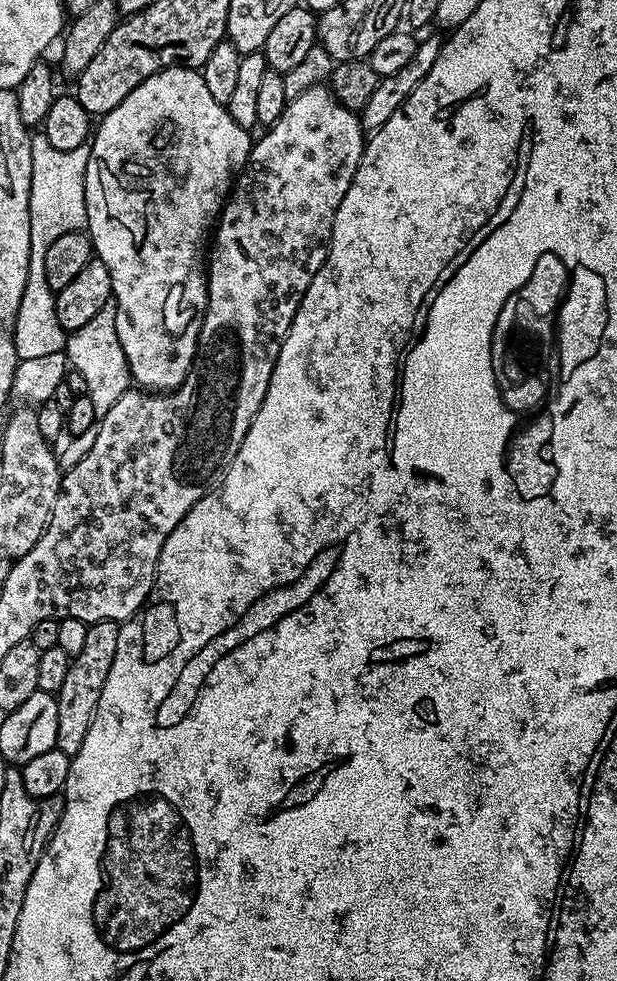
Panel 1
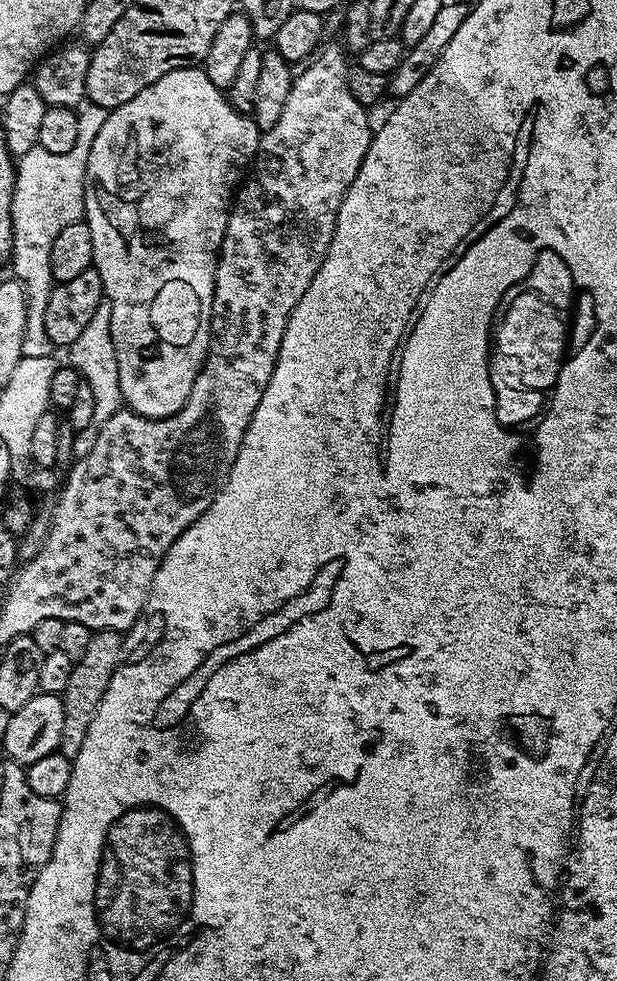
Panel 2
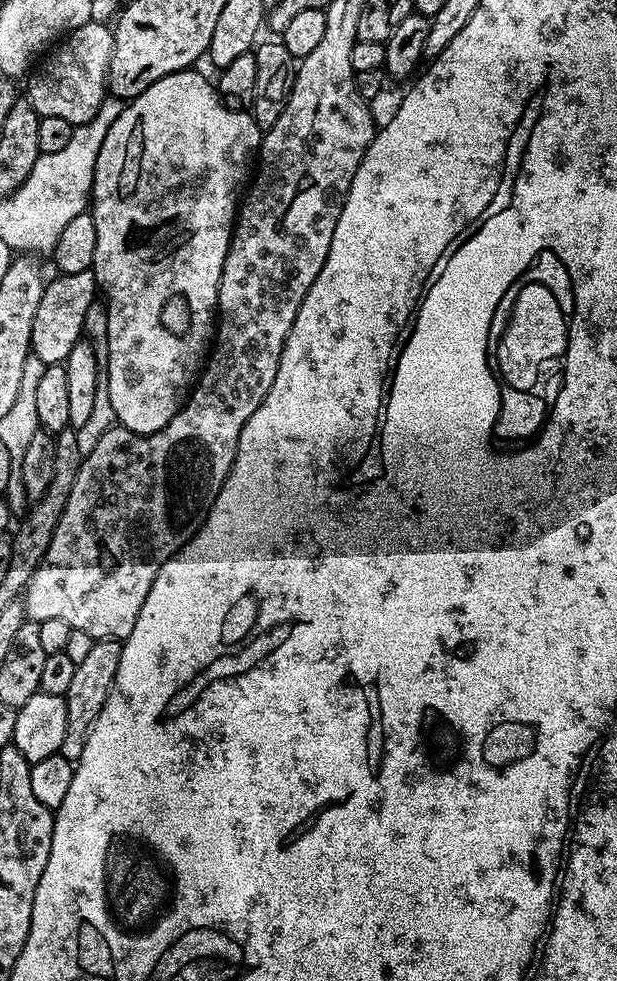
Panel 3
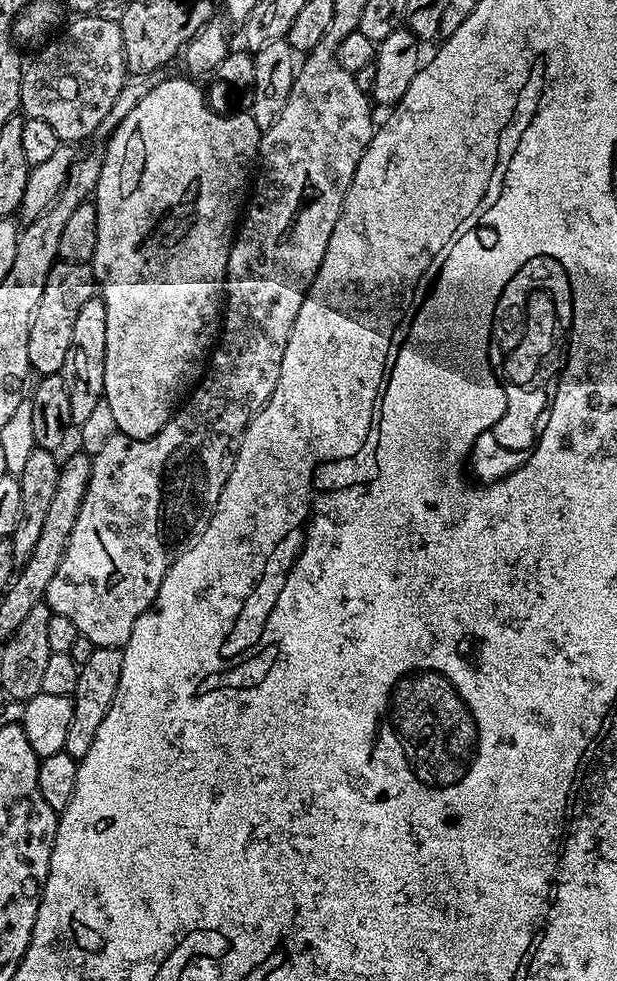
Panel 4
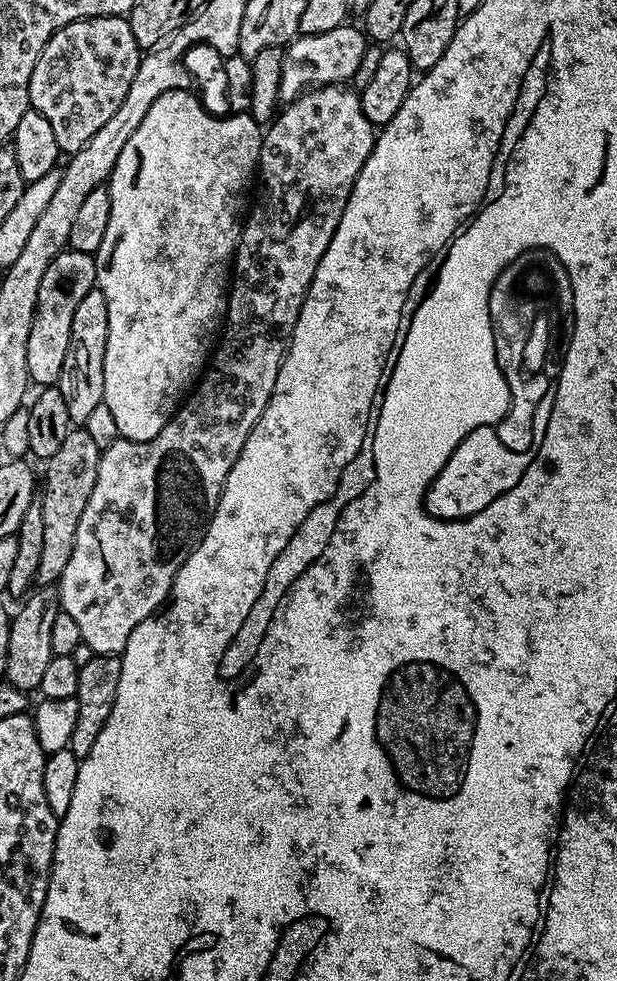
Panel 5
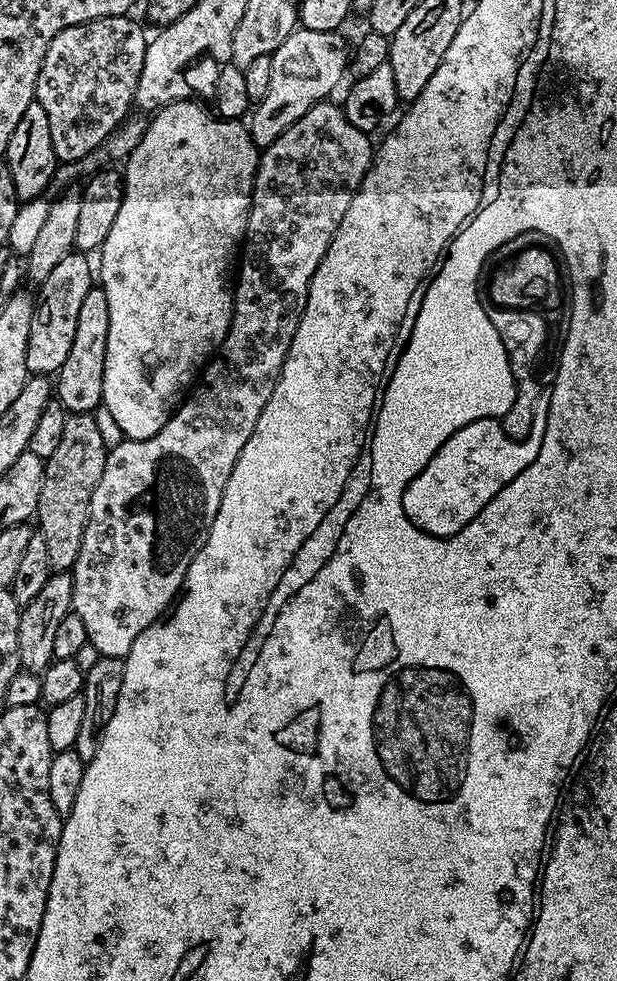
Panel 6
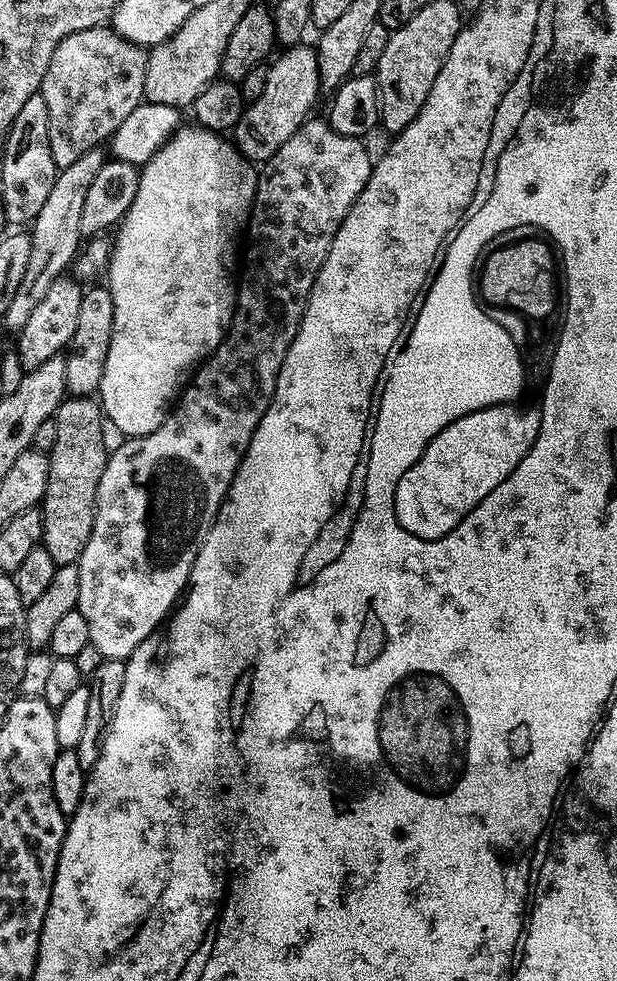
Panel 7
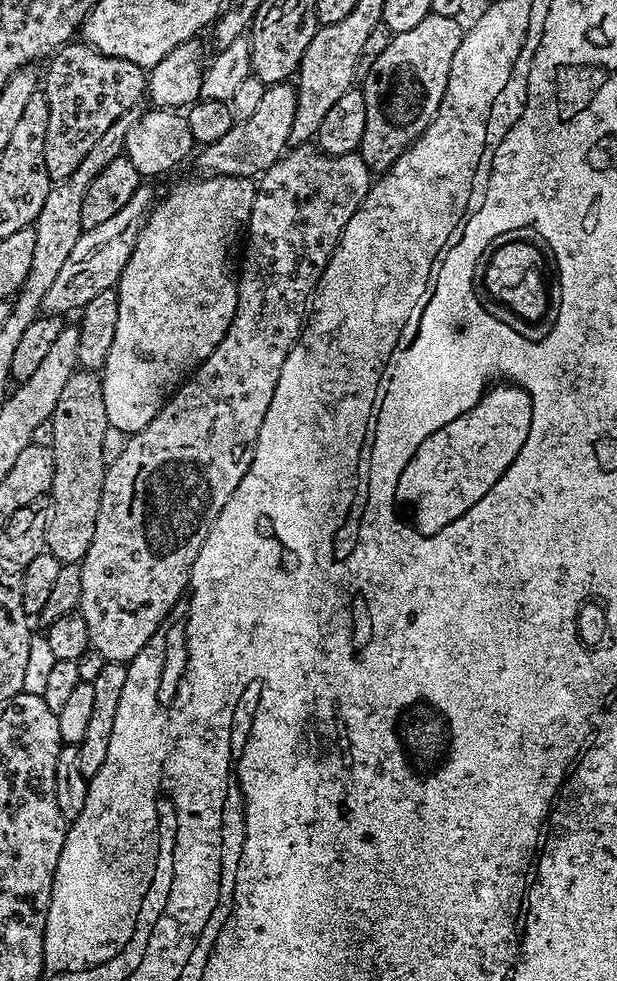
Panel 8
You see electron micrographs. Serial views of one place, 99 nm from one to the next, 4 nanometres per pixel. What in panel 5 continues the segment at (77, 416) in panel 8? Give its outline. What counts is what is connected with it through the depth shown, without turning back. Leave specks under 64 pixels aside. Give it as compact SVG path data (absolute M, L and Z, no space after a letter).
M76 426L71 429L71 432L66 434L66 438L63 439L62 446L55 451L54 456L46 460L46 466L48 469L45 470L44 476L42 472L42 495L39 497L39 504L42 506L42 559L38 562L38 574L36 575L36 584L40 586L52 586L57 583L62 574L62 570L66 570L66 562L70 562L70 554L74 554L74 538L78 534L78 522L82 522L82 510L86 510L86 502L90 502L90 494L94 494L94 481L98 478L98 462L100 461L101 450L98 448L97 443L90 438L90 434L87 433L87 430L84 426Z

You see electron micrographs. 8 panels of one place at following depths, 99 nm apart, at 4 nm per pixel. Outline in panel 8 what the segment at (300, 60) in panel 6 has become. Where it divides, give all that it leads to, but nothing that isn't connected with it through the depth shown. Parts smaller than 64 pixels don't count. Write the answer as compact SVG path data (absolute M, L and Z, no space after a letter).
M291 83L269 84L262 94L262 102L254 114L245 120L237 120L230 130L226 130L223 138L218 138L218 142L205 144L199 149L200 164L205 168L205 173L217 176L247 176L249 178L259 177L267 168L274 166L274 162L284 155L289 147L288 138L290 136L290 126L294 122L294 110L296 109L296 90Z

